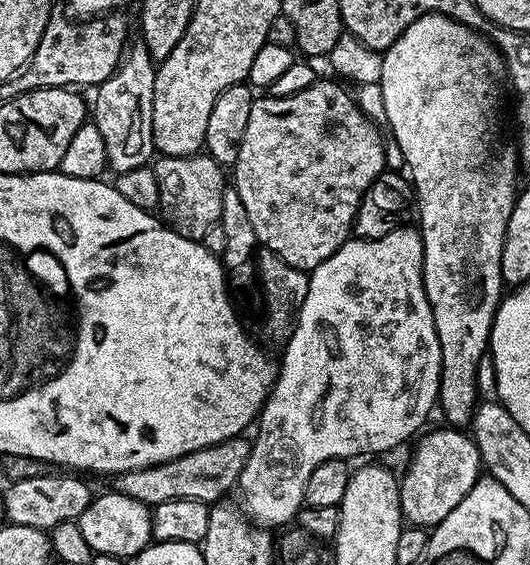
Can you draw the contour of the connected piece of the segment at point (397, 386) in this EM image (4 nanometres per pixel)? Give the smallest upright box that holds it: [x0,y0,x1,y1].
[238,225,442,528]

